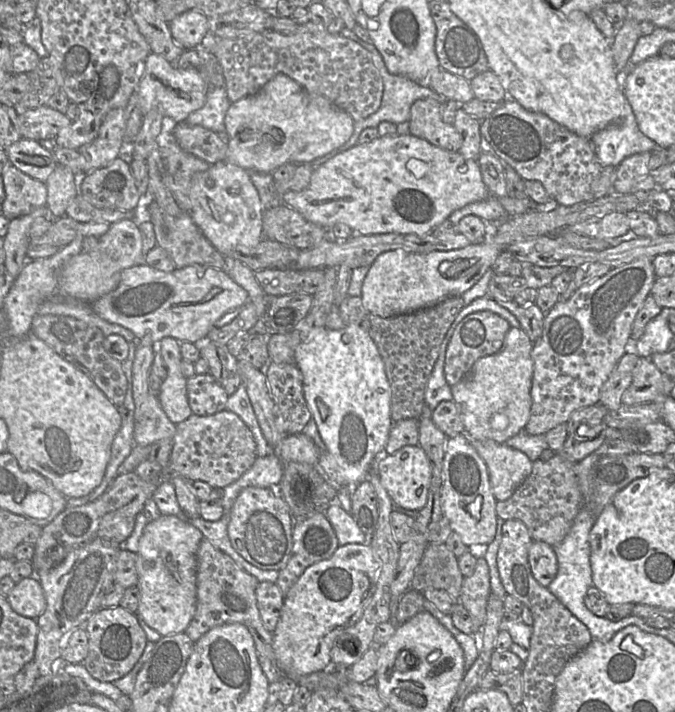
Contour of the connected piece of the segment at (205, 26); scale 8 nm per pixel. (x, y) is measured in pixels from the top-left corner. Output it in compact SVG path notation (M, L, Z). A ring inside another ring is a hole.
M189 10L168 23L173 40L184 50L198 47L209 33L209 23L201 11Z

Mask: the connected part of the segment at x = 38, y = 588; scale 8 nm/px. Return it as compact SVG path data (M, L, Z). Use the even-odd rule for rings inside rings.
M35 575L16 583L6 599L17 614L31 619L37 619L47 606L43 588Z

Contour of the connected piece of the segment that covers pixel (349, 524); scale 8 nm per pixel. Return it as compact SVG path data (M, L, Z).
M331 505L325 512L339 546L346 544L370 545L368 537L359 529L350 513L347 513L340 505Z

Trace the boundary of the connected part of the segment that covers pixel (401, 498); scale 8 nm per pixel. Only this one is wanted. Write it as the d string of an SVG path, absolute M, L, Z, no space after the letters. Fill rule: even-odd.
M419 444L404 446L393 455L381 455L373 470L395 506L418 512L426 505L432 473L427 455Z

